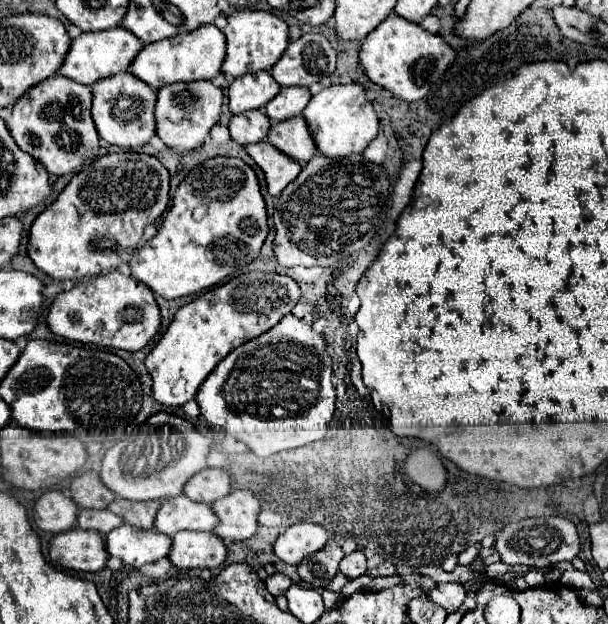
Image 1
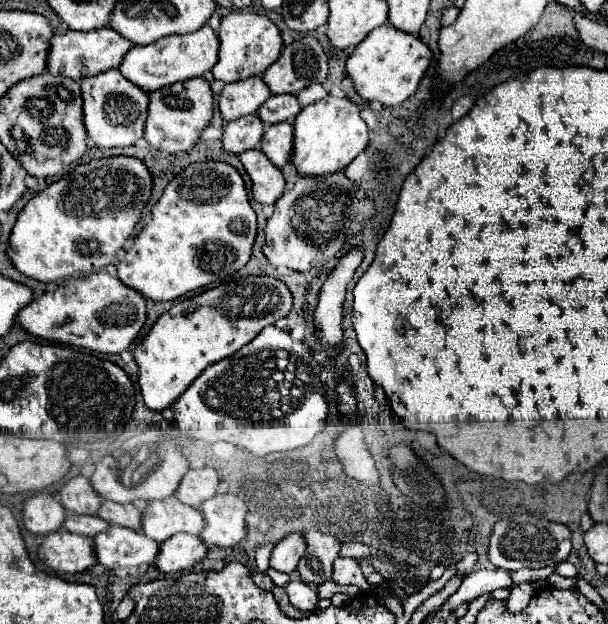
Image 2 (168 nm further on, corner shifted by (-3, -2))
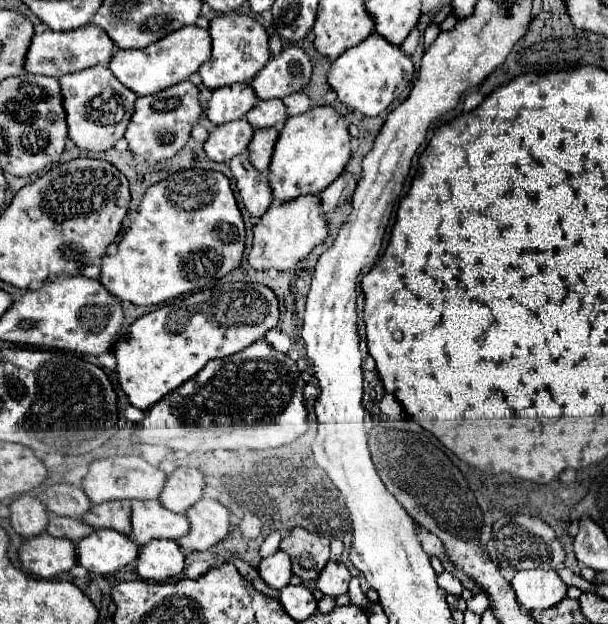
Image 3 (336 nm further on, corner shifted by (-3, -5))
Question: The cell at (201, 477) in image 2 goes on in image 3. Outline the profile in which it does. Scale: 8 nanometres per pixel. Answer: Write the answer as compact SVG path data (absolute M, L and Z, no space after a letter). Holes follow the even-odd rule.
M176 468L168 474L168 480L160 492L160 504L176 514L186 514L186 510L202 498L202 488L206 480L196 468Z

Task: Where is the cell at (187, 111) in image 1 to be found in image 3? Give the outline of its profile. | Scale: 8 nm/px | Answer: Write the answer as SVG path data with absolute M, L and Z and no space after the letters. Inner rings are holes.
M184 80L158 94L140 96L136 100L136 110L132 114L132 120L128 122L124 138L132 154L138 154L144 160L152 160L152 162L168 160L178 150L184 148L184 144L190 138L190 130L198 122L200 114L202 108L198 102L198 88L192 82Z

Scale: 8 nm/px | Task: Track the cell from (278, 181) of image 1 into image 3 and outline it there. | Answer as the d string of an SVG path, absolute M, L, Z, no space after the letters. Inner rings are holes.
M240 154L230 160L230 170L236 178L236 188L242 198L246 212L252 218L260 218L268 206L272 204L272 196L268 194L268 180L248 162L248 154Z

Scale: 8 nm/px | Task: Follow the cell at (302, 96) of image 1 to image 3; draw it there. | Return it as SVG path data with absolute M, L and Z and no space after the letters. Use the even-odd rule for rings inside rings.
M258 100L256 106L246 114L252 128L282 128L288 114L282 100Z

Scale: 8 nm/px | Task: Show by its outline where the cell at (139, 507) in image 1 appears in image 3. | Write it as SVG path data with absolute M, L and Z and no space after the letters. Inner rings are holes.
M120 500L120 502L104 502L98 506L92 506L84 516L82 522L92 526L92 528L112 528L120 534L130 536L132 526L130 526L130 502Z

